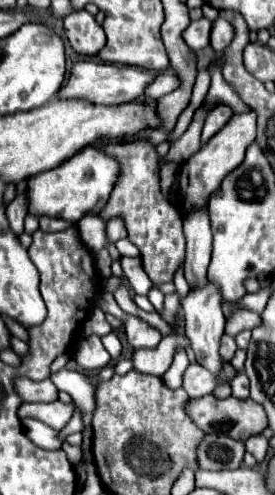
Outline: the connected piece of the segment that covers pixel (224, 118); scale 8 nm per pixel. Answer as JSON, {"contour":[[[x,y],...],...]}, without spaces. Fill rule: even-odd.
{"contour":[[[218,105],[214,107],[208,115],[206,115],[206,121],[204,121],[204,129],[202,129],[202,145],[208,143],[210,137],[214,137],[232,117],[232,109],[228,105]]]}

